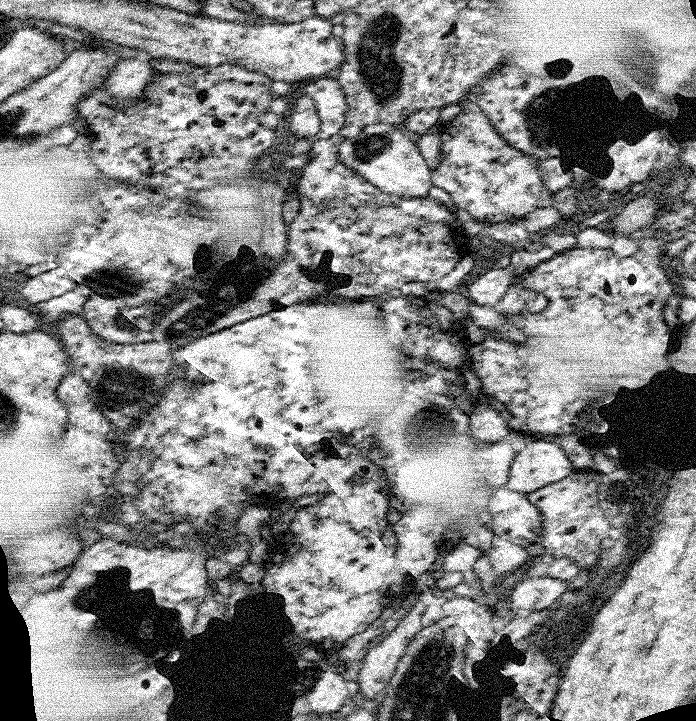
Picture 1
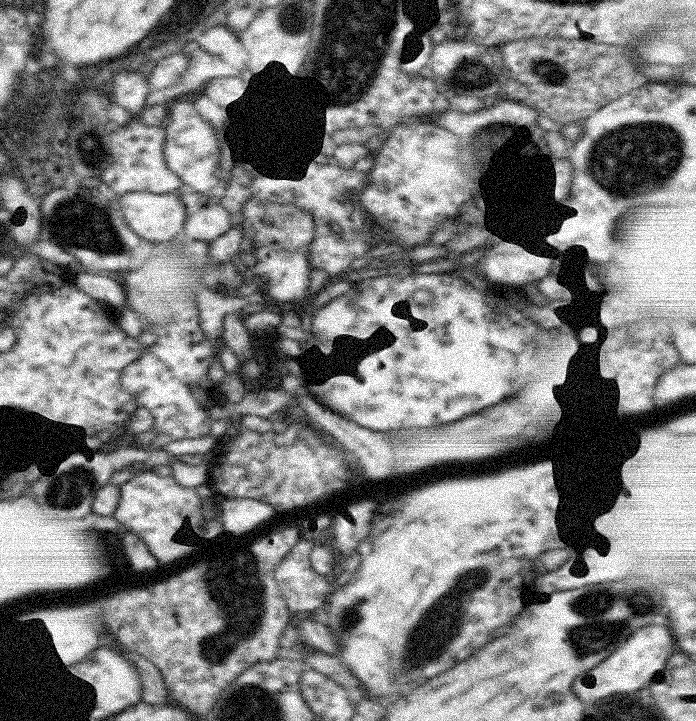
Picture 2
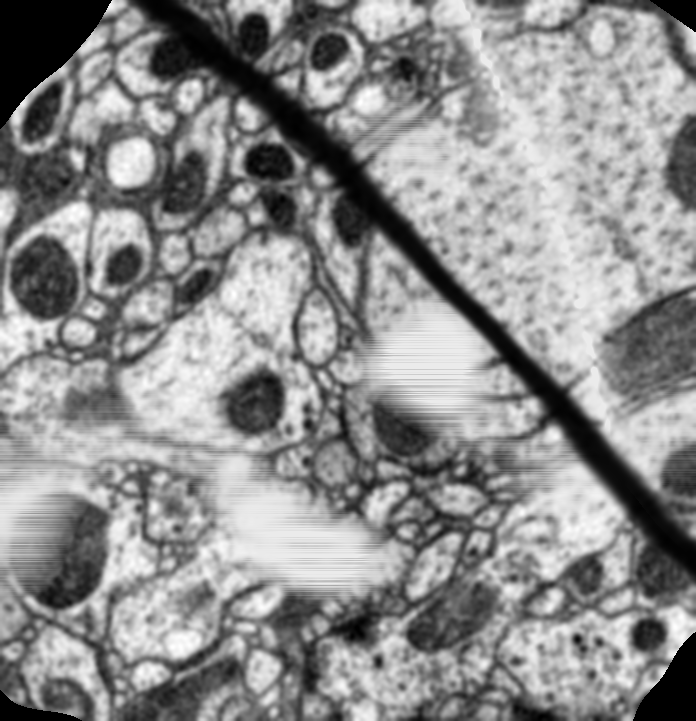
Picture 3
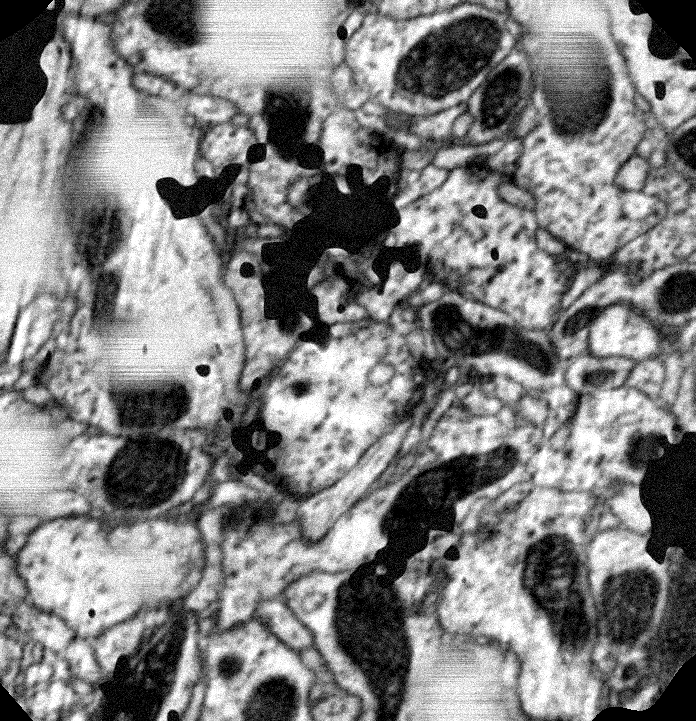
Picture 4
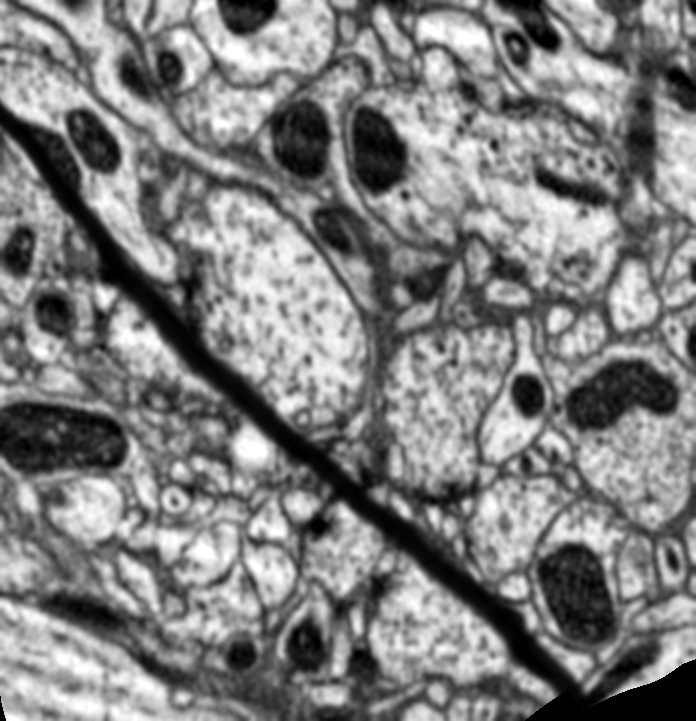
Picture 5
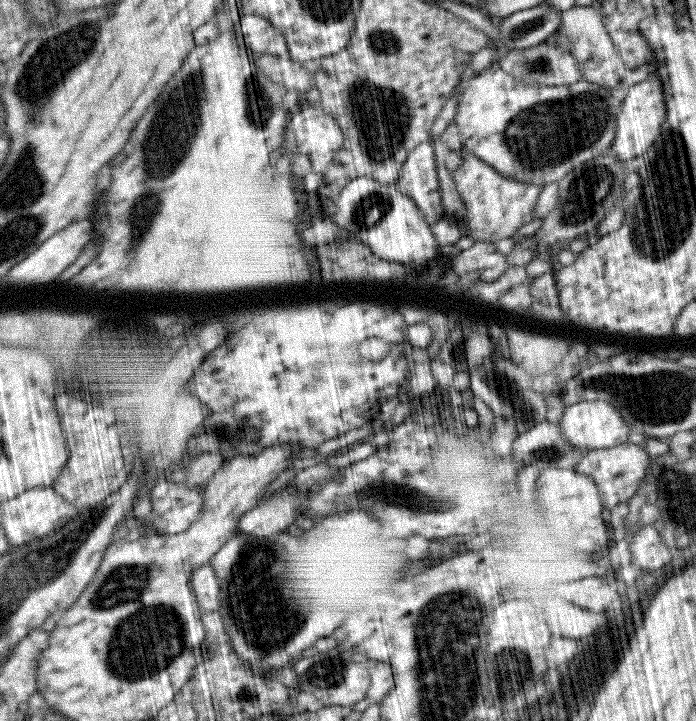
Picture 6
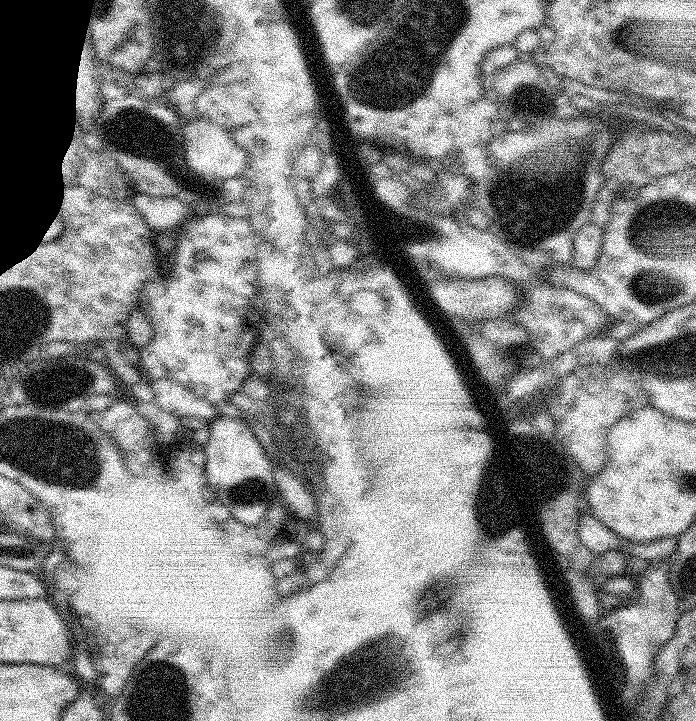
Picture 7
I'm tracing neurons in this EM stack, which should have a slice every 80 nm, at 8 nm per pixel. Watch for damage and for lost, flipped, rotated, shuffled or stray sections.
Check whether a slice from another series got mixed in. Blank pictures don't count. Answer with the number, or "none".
3

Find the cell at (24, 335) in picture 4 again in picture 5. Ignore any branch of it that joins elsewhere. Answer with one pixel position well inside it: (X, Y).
(470, 41)

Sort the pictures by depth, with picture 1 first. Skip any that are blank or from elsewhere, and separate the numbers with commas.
1, 5, 2, 6, 7, 4

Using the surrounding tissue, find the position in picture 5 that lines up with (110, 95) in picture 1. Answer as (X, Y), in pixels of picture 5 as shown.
(568, 117)

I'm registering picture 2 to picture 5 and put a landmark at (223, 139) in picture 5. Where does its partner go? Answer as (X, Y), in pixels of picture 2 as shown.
(615, 357)

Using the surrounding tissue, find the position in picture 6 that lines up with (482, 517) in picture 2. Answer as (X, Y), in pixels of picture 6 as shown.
(155, 269)

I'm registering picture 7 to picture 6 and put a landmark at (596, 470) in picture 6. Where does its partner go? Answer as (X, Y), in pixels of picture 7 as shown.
(248, 116)

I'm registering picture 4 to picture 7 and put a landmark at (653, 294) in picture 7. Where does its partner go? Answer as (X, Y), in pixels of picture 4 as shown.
(225, 662)

